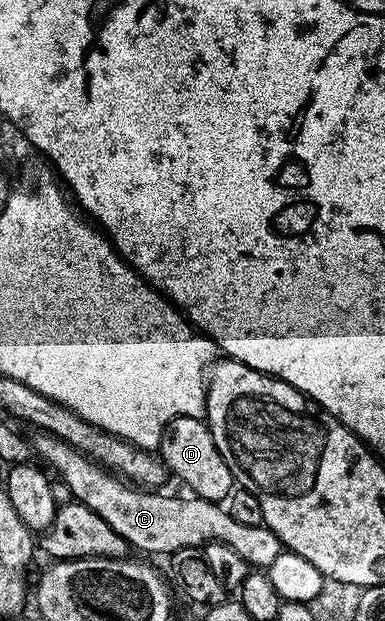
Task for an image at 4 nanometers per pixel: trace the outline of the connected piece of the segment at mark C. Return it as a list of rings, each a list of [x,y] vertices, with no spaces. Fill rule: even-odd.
[[[38,431],[35,436],[32,439],[35,456],[39,460],[44,459],[58,473],[59,477],[66,482],[67,489],[74,494],[71,496],[77,502],[88,505],[88,509],[92,509],[92,513],[96,513],[96,517],[104,517],[104,521],[108,521],[108,525],[112,525],[112,529],[116,529],[116,533],[120,533],[120,537],[124,537],[126,544],[133,550],[135,547],[136,550],[147,551],[150,555],[168,557],[172,553],[176,553],[176,549],[201,548],[208,543],[223,543],[236,549],[236,553],[240,553],[240,557],[244,557],[244,561],[250,564],[251,568],[268,569],[272,565],[272,561],[276,561],[276,557],[280,557],[280,553],[284,549],[280,537],[276,537],[276,533],[272,533],[270,527],[244,525],[240,521],[234,520],[232,513],[228,513],[221,502],[197,497],[181,499],[178,495],[158,495],[162,493],[154,489],[143,489],[138,485],[131,485],[127,480],[111,473],[101,463],[95,463],[93,459],[82,455],[72,445],[60,441],[60,437],[50,435],[47,431]]]

